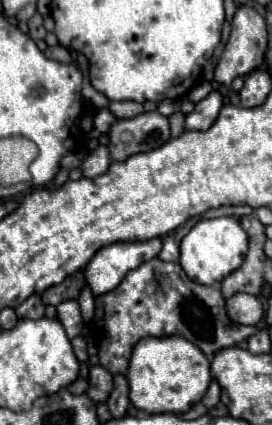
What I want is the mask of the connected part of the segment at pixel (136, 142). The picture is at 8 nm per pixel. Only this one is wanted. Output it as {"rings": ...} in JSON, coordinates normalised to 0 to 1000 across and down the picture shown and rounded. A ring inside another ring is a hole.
{"rings":[[[518,266],[496,280],[445,280],[408,304],[408,374],[460,379],[467,369],[555,355],[621,332],[621,280],[563,266]],[[474,318],[474,332],[445,332]]]}

